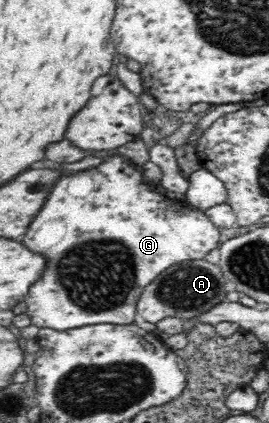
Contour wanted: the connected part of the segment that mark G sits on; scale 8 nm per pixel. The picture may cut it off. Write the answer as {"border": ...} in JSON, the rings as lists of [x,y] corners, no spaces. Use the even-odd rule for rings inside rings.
{"border":[[[109,155],[103,157],[103,161],[91,169],[85,171],[73,171],[63,175],[55,185],[51,195],[45,197],[39,213],[31,219],[31,223],[27,225],[27,231],[23,235],[23,241],[29,251],[33,253],[41,253],[47,259],[45,270],[42,271],[41,277],[37,281],[37,285],[33,285],[29,289],[29,295],[26,295],[26,314],[30,317],[31,323],[37,327],[47,327],[57,331],[65,331],[73,329],[73,327],[83,327],[85,325],[95,325],[95,323],[114,323],[115,325],[129,325],[135,321],[137,299],[143,293],[145,287],[149,285],[159,274],[164,273],[169,268],[191,260],[204,259],[205,256],[216,247],[219,247],[219,228],[211,223],[211,220],[194,206],[188,203],[187,199],[169,199],[162,193],[156,191],[159,187],[158,182],[146,180],[143,176],[142,167],[137,166],[129,158],[124,155]]]}

